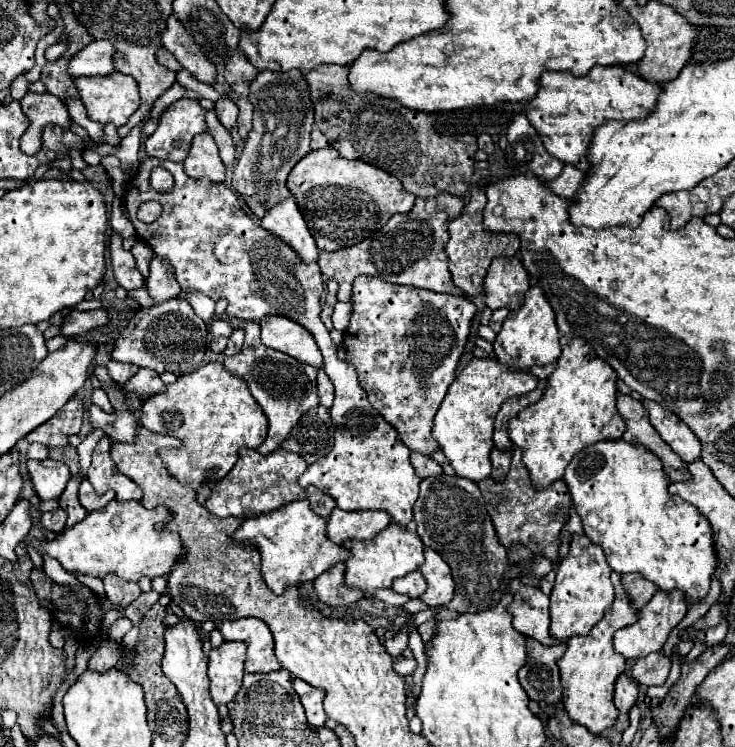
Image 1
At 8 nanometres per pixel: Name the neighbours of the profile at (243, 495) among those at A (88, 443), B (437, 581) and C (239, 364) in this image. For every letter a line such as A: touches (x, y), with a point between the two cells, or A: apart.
A: apart
B: apart
C: touches (266, 454)

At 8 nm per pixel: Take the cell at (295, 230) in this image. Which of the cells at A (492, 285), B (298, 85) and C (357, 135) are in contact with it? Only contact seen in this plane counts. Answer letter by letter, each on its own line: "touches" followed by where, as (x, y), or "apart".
A: apart
B: touches (274, 204)
C: apart

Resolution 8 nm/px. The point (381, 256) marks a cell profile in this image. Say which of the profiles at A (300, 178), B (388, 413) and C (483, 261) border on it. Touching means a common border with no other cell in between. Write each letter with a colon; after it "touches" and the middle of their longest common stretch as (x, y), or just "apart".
A: touches (370, 235)
B: touches (401, 285)
C: touches (446, 253)

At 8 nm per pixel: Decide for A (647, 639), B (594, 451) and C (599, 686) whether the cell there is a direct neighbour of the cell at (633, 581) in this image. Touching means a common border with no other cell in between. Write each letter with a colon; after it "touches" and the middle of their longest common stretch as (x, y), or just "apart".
A: touches (648, 601)
B: touches (642, 576)
C: touches (628, 594)

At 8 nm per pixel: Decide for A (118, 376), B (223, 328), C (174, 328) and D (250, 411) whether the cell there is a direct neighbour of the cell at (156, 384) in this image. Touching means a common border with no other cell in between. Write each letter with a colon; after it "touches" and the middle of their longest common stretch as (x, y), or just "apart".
A: touches (131, 376)
B: apart
C: touches (151, 369)
D: touches (155, 394)

